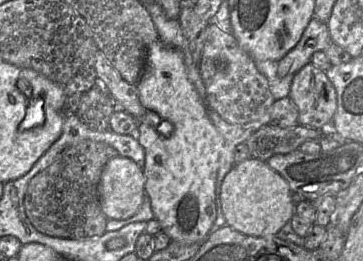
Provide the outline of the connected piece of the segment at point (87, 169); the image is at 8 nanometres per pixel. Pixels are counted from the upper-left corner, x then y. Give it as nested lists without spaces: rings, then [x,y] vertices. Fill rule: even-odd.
[[[82,140],[65,148],[46,169],[28,183],[24,195],[26,217],[42,234],[63,239],[90,239],[106,232],[108,218],[101,209],[98,184],[106,163],[118,155],[103,142]]]

